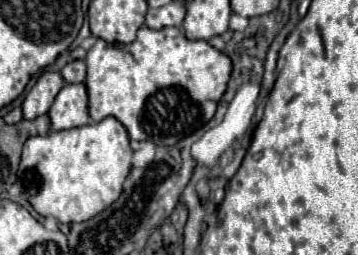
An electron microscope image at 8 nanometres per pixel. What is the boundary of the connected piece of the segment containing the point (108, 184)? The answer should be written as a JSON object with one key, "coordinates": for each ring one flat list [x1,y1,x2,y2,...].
{"coordinates":[[105,117,99,123,83,125,67,131,49,131,45,137,29,137,23,145,21,165,17,171,17,181,29,195,31,207,43,217,55,217,61,223,81,223,97,213,105,211,123,191,123,181,131,171,133,149,129,145,127,129,115,119]]}

